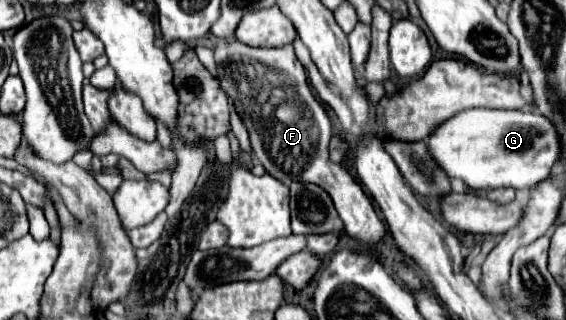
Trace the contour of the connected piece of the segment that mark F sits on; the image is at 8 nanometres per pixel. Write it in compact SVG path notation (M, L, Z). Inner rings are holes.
M221 40L213 48L213 58L221 90L233 100L237 114L249 130L253 158L283 184L311 182L321 186L331 196L349 236L369 244L379 242L385 226L375 214L371 200L353 176L329 158L331 122L323 106L313 98L305 68L297 60L293 46L255 50L239 40Z

